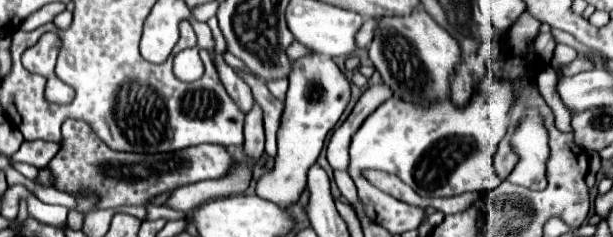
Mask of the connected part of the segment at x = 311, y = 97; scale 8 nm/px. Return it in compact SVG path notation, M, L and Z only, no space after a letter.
M310 53L292 61L288 79L290 85L284 101L286 113L282 115L282 127L278 131L278 159L274 169L256 185L256 193L262 199L280 203L280 207L290 207L298 201L306 187L308 169L316 163L326 135L334 129L350 101L350 83L330 57Z

